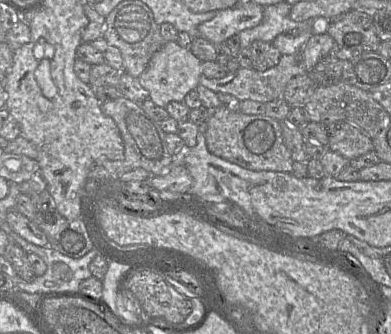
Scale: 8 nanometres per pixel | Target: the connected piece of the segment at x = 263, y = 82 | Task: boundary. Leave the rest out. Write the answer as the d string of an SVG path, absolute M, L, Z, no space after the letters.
M315 33L309 38L299 54L281 55L278 64L265 71L239 67L236 71L228 73L223 78L207 78L202 75L199 84L216 93L231 94L240 101L253 100L268 103L282 97L285 87L293 77L299 74L309 74L322 58L329 55L335 44L335 40L328 33Z

